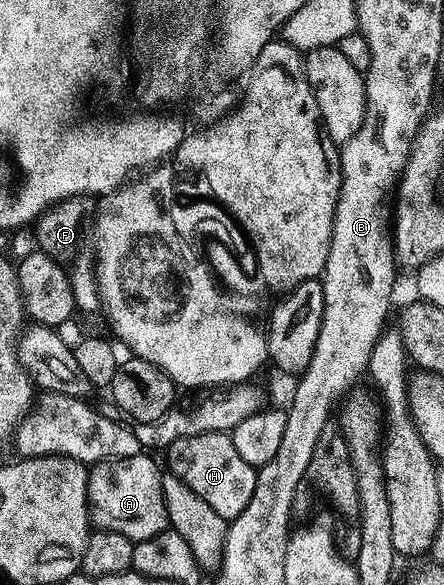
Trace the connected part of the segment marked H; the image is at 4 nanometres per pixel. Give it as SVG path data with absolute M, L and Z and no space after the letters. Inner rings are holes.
M208 432L197 434L191 438L176 440L164 451L169 473L176 475L196 496L201 496L210 507L216 511L216 516L233 520L240 516L252 494L256 492L258 470L240 452L236 452L236 444L232 444L230 434L223 432Z

